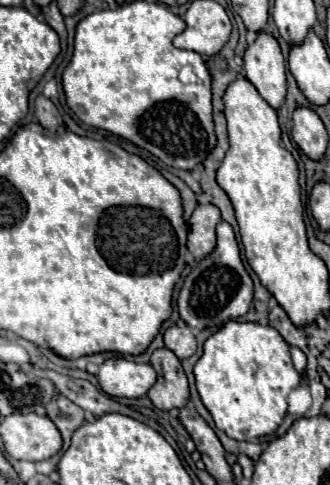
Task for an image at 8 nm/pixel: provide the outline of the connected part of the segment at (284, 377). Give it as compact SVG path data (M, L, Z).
M228 321L204 341L204 353L194 365L196 389L216 427L236 441L256 441L272 435L288 409L288 395L300 385L300 373L290 359L290 345L270 325Z

